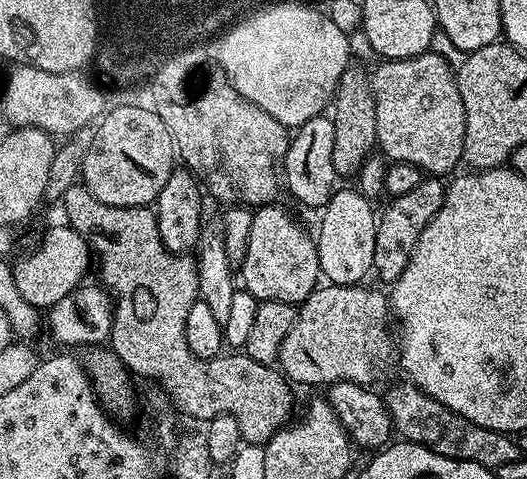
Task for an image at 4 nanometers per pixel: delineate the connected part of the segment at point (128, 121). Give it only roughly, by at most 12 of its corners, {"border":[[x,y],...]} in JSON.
{"border":[[120,103],[79,171],[112,207],[152,205],[175,171],[159,114]]}

